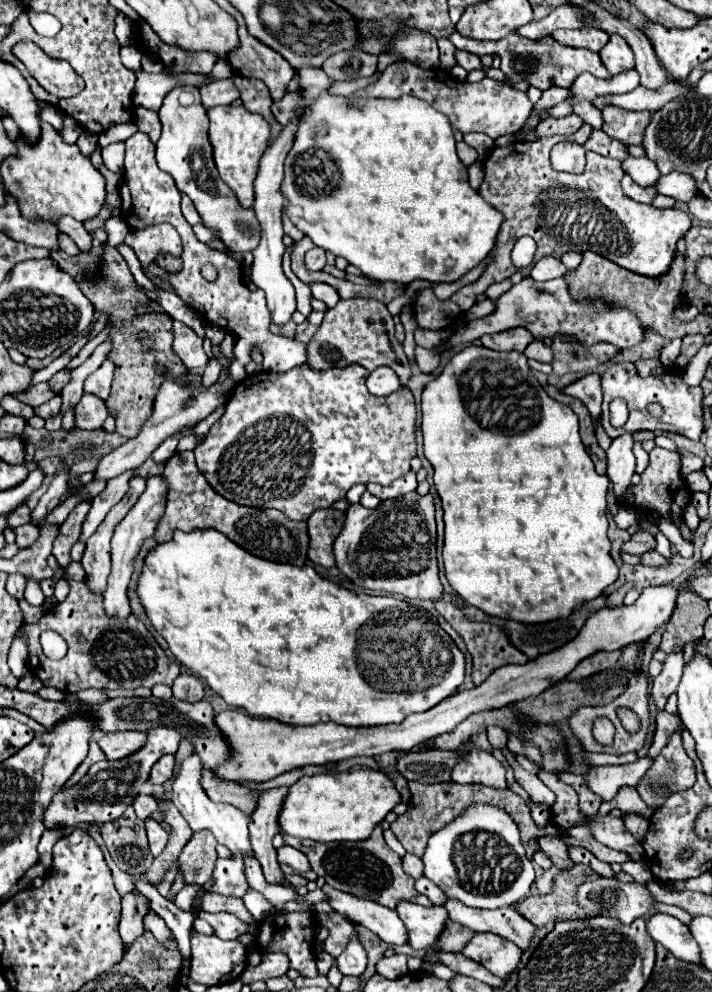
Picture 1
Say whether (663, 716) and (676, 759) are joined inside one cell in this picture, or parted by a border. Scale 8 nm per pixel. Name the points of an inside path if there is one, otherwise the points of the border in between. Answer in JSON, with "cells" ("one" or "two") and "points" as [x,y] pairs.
{"cells":"two","points":[[654,758],[662,752],[664,747],[668,746],[669,736],[672,736],[673,732],[676,732],[677,728],[682,726]]}

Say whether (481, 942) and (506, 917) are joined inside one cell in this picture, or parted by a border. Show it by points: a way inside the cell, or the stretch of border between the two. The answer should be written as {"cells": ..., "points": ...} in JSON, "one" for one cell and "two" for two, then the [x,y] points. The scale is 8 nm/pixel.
{"cells":"two","points":[[475,932],[492,932],[493,934],[501,935],[501,938],[512,940],[523,951]]}

